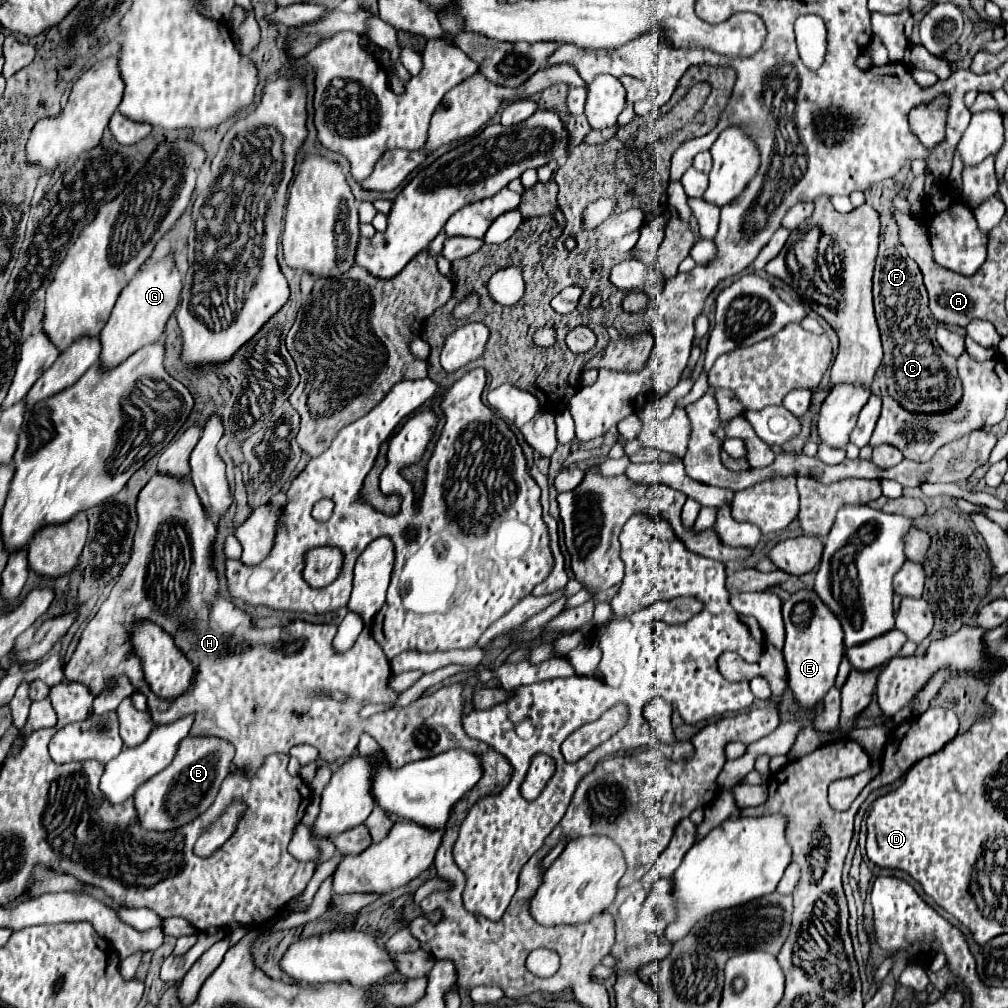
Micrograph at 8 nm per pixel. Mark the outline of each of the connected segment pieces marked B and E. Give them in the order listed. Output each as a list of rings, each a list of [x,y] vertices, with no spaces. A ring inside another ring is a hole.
[[[185,738],[179,744],[173,762],[135,792],[135,808],[141,826],[145,830],[165,832],[185,826],[203,814],[215,800],[223,778],[231,772],[233,754],[233,746],[221,738]]]
[[[799,590],[787,602],[783,602],[783,620],[785,620],[785,646],[783,658],[787,666],[787,686],[793,692],[793,700],[803,710],[815,710],[829,688],[835,686],[837,670],[841,656],[845,652],[843,646],[843,630],[839,620],[819,602],[819,596],[813,590]]]

